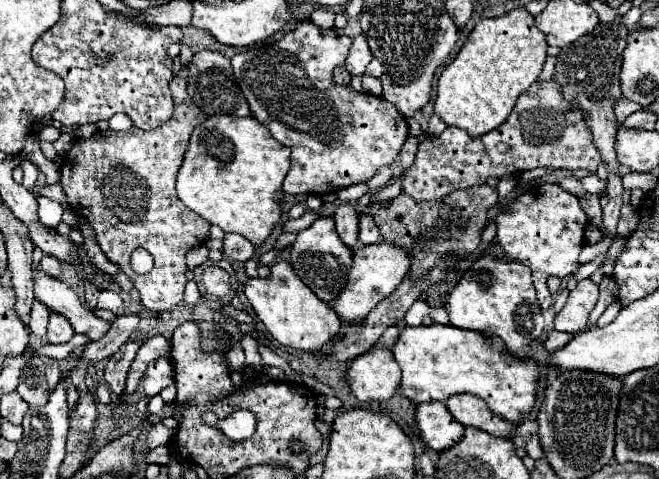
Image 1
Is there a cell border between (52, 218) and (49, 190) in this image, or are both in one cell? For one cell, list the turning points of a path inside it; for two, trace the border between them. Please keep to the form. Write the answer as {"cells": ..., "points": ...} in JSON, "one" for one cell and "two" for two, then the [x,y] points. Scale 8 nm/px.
{"cells":"two","points":[[37,195],[47,197],[48,199],[53,199],[54,201],[60,202],[63,206],[66,207]]}

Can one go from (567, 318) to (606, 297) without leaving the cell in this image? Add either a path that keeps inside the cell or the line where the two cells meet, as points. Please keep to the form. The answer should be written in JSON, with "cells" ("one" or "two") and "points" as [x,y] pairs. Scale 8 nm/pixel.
{"cells":"two","points":[[589,326],[588,321],[590,318],[590,313],[594,310],[594,307],[596,306],[596,303],[599,299],[598,285]]}

